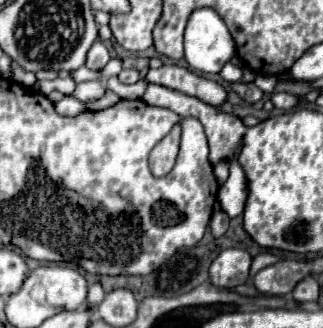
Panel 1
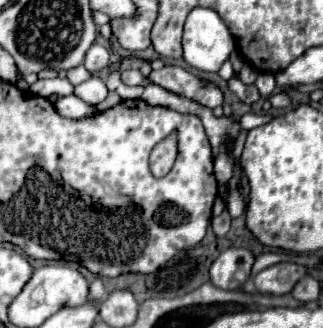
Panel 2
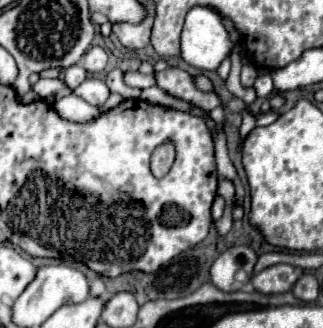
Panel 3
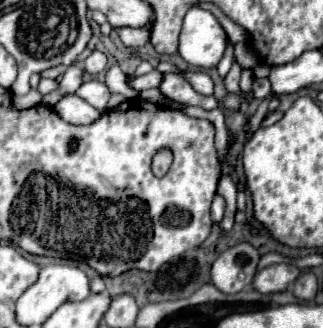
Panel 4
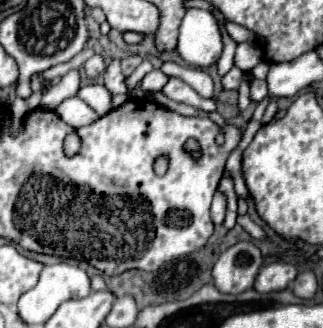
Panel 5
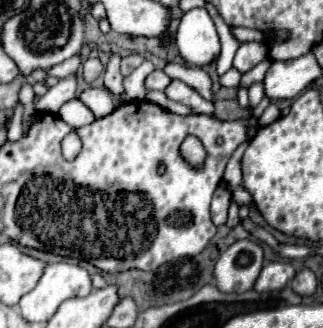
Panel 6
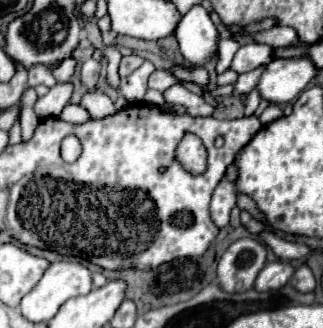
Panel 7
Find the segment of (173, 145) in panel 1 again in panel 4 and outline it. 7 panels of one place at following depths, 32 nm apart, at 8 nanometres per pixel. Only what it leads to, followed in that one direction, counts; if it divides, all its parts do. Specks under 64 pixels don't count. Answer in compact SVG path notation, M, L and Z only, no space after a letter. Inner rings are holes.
M160 148L152 158L152 172L156 176L164 176L168 172L170 164L172 164L172 150L170 148Z

